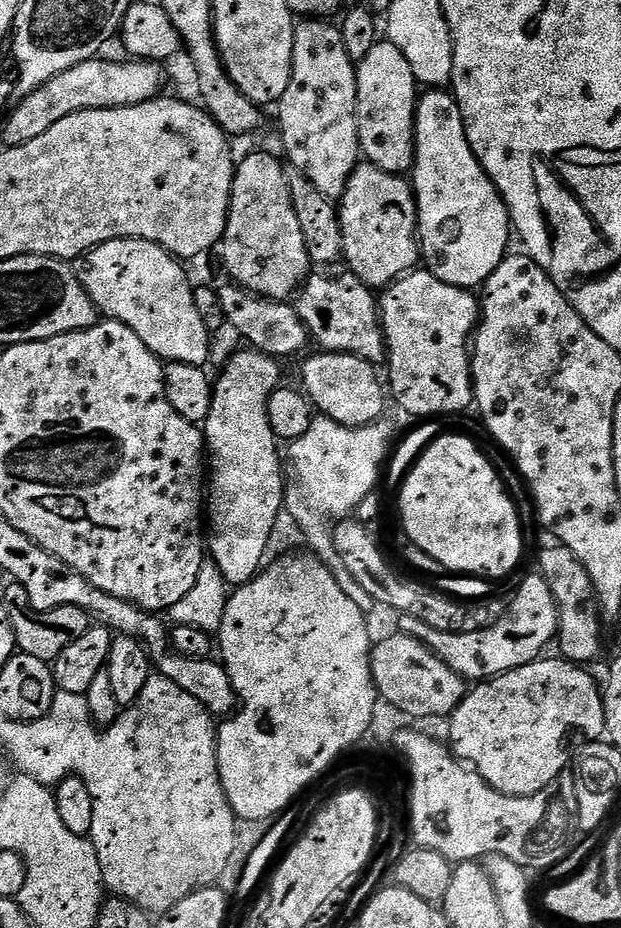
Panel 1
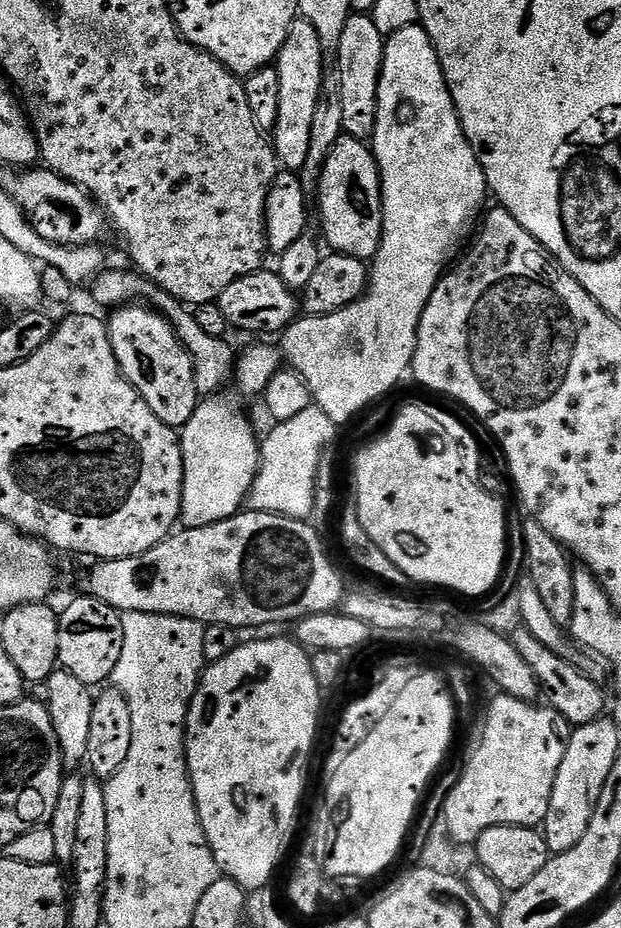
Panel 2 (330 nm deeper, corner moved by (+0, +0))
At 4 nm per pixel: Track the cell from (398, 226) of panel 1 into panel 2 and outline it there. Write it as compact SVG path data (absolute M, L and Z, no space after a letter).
M344 136L336 143L334 150L330 150L320 179L319 200L320 224L324 227L324 236L322 232L323 243L327 247L329 244L332 247L329 249L333 253L371 262L378 254L378 246L382 242L384 203L382 202L382 190L380 189L380 167L371 147L365 141L356 140L352 136Z

